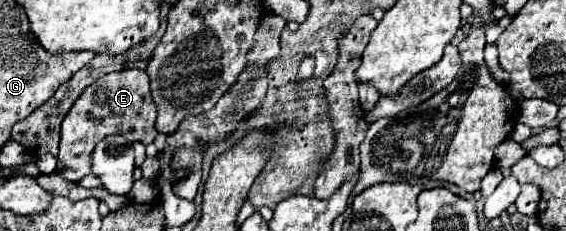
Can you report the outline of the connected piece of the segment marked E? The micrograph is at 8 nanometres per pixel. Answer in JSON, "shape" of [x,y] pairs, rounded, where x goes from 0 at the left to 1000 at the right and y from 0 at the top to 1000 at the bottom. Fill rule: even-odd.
{"shape":[[[216,303],[173,338],[141,407],[110,528],[110,606],[99,727],[102,753],[110,753],[110,771],[124,788],[141,788],[148,762],[155,762],[159,667],[166,632],[194,580],[216,580],[223,606],[251,615],[254,632],[269,623],[279,580],[272,563],[272,528],[276,459],[269,442],[265,364],[254,303]]]}

